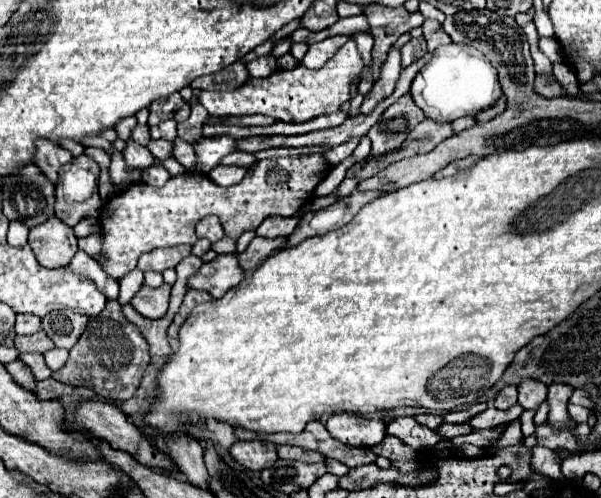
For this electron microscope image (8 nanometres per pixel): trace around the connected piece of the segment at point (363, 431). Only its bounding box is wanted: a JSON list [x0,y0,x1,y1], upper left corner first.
[325,413,387,447]

